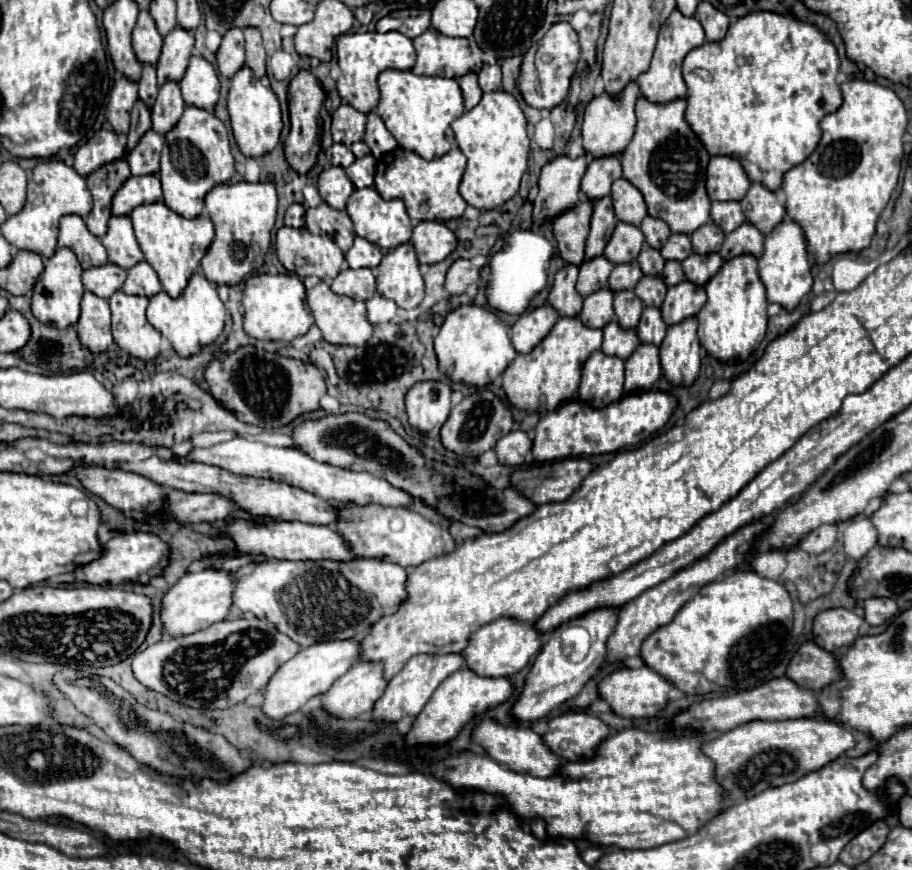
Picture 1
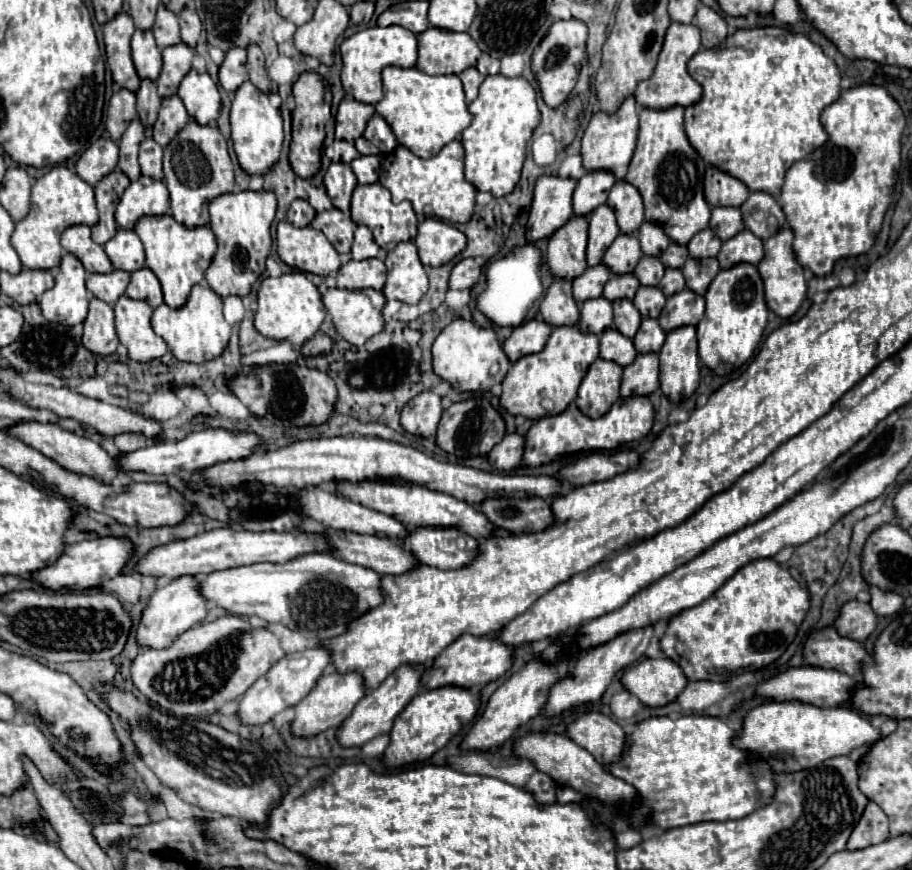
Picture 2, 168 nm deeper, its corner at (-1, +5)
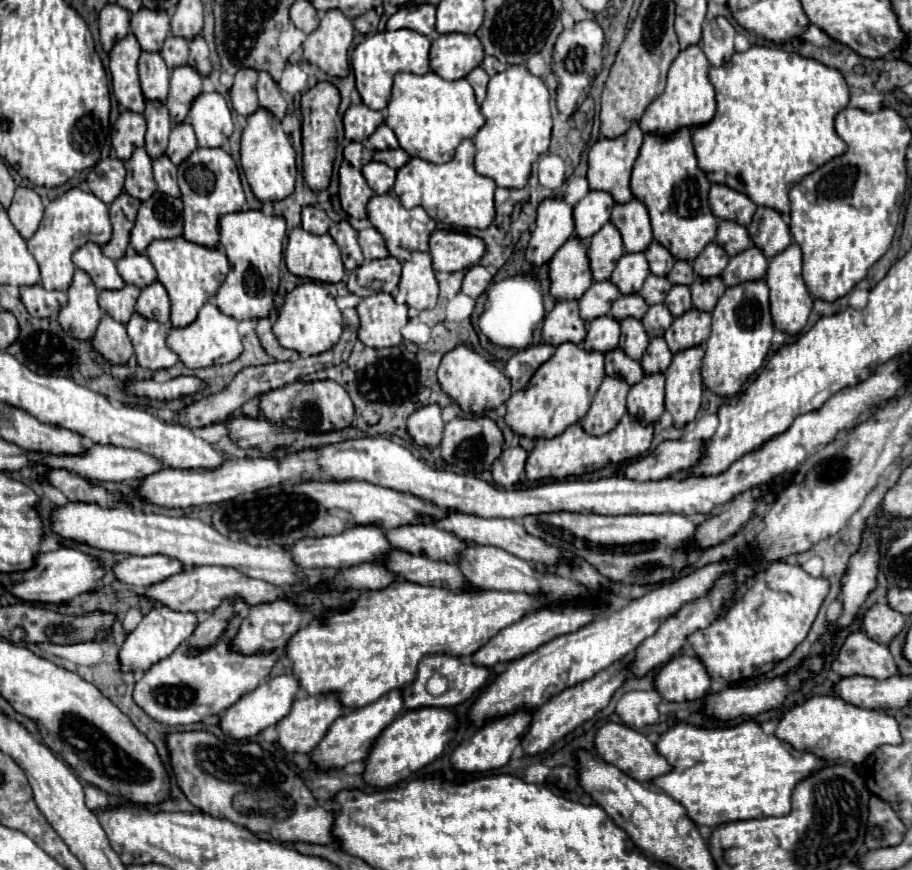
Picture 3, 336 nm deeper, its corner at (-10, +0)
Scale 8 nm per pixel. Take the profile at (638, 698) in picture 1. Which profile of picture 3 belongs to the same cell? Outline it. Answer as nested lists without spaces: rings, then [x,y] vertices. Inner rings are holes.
[[[674,656],[654,676],[654,688],[668,702],[692,702],[710,690],[710,678],[696,656]]]

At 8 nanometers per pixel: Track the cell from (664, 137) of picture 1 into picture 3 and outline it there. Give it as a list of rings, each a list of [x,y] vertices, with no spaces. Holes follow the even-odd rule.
[[[678,128],[668,136],[648,132],[632,170],[630,188],[648,208],[654,240],[660,240],[660,244],[664,244],[678,260],[692,262],[704,246],[716,238],[718,220],[708,206],[710,180],[698,166],[690,128]]]

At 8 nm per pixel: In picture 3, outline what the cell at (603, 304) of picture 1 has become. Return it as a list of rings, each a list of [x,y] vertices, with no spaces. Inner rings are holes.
[[[598,316],[588,324],[588,336],[584,340],[584,348],[608,352],[608,348],[616,348],[618,342],[620,342],[620,322],[616,318]]]

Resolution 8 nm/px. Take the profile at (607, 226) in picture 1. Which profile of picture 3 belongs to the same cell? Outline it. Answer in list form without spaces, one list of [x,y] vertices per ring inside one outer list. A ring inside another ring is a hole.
[[[608,222],[590,240],[588,258],[592,260],[594,280],[608,280],[618,258],[624,254],[624,244],[618,228]]]

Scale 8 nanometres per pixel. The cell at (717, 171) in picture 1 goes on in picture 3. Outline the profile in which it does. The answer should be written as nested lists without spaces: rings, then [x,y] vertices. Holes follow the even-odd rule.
[[[712,184],[710,188],[710,208],[716,218],[736,220],[738,224],[748,226],[756,212],[756,204],[742,192],[728,188],[724,184]]]

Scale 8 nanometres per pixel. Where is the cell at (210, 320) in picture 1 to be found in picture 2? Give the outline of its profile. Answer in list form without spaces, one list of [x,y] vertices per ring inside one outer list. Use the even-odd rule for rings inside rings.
[[[195,285],[187,303],[179,309],[161,305],[153,311],[151,325],[159,337],[165,339],[171,353],[179,361],[187,363],[205,363],[223,353],[231,337],[231,325],[223,319],[223,301],[207,285]]]

